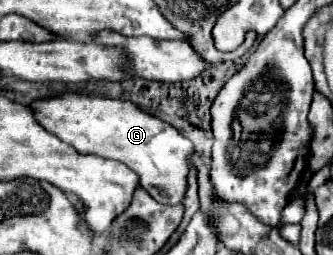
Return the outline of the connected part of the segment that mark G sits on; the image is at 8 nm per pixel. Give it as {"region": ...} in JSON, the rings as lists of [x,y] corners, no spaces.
{"region":[[[64,93],[58,97],[38,99],[30,105],[30,109],[46,131],[58,135],[80,153],[94,153],[126,163],[138,175],[140,187],[144,187],[158,203],[182,203],[194,147],[172,125],[140,111],[132,101],[102,95]]]}

